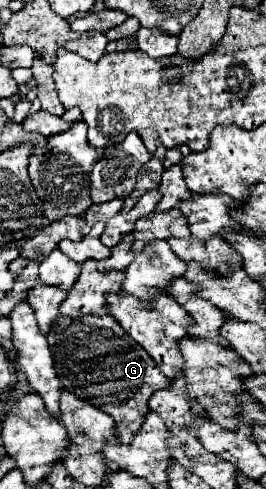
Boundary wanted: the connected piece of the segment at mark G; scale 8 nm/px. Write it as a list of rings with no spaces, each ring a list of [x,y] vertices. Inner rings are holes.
[[[86,315],[82,319],[60,317],[56,319],[54,331],[48,333],[48,343],[64,389],[114,417],[120,443],[130,443],[130,439],[134,439],[134,435],[142,427],[146,413],[150,411],[148,399],[152,397],[152,393],[170,387],[170,380],[158,371],[158,365],[142,347],[138,347],[134,341],[128,345],[118,343],[118,325],[116,331],[114,321],[112,327],[110,323],[106,325],[106,315]],[[116,347],[120,351],[114,351]]]

